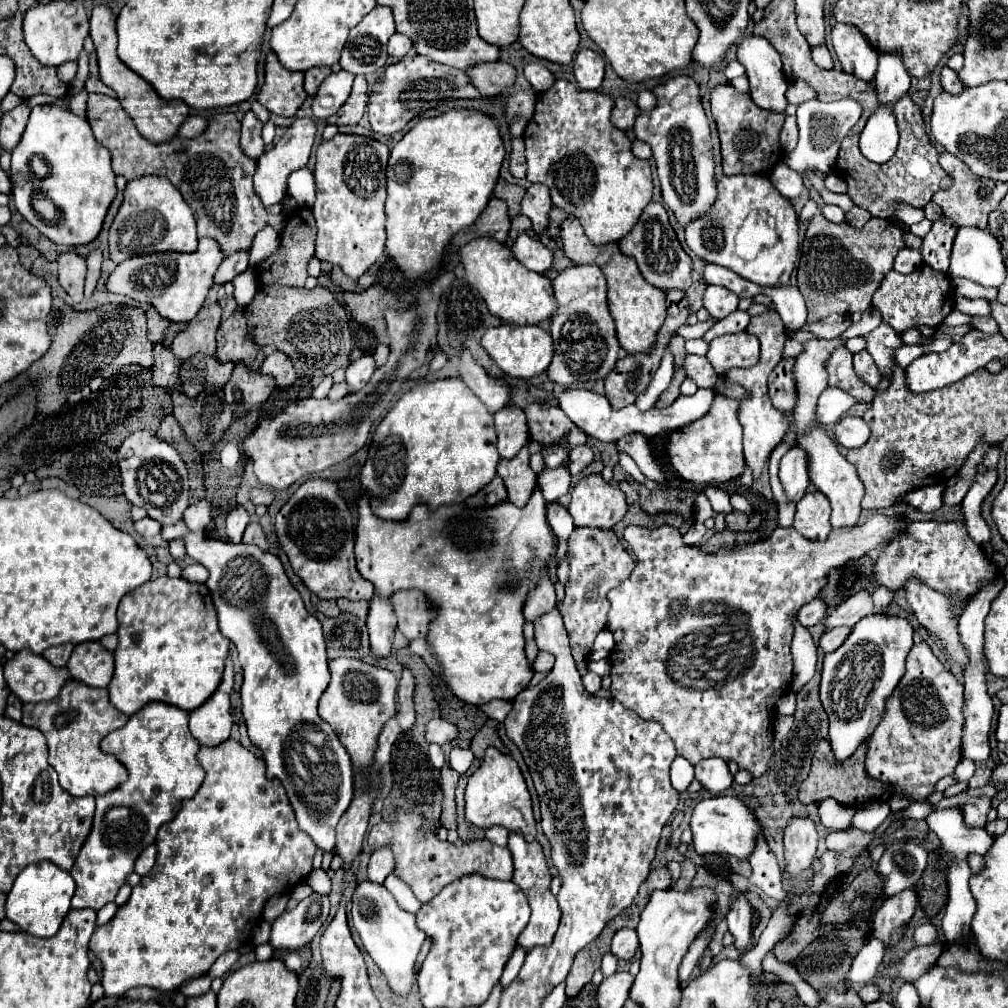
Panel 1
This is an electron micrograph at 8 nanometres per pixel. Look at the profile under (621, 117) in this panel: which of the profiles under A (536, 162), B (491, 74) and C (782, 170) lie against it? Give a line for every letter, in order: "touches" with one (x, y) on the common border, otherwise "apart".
A: touches (612, 121)
B: apart
C: apart

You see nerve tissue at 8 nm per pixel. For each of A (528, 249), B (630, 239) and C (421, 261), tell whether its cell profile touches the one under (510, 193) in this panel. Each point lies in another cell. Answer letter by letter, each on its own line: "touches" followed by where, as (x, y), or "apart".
A: apart
B: apart
C: touches (495, 186)

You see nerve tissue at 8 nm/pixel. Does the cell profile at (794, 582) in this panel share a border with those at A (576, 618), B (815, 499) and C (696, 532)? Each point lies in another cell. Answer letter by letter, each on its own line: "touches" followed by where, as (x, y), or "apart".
A: touches (615, 588)
B: touches (809, 538)
C: touches (687, 544)

